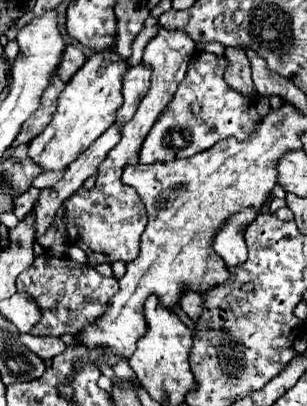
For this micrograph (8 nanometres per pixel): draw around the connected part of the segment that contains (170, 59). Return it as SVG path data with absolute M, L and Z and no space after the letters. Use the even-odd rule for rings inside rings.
M166 31L160 33L146 45L142 61L152 67L152 85L142 99L138 111L134 113L132 121L128 121L122 129L120 143L108 153L104 163L100 163L96 185L92 189L78 189L70 199L64 203L64 219L66 219L66 237L68 245L76 245L86 253L86 265L96 267L100 263L114 263L114 261L132 261L140 253L140 235L146 227L146 209L140 201L140 195L122 183L124 165L138 163L138 151L144 143L144 137L152 129L154 121L160 117L164 107L172 101L180 81L186 75L188 63L196 53L196 43L180 31Z

